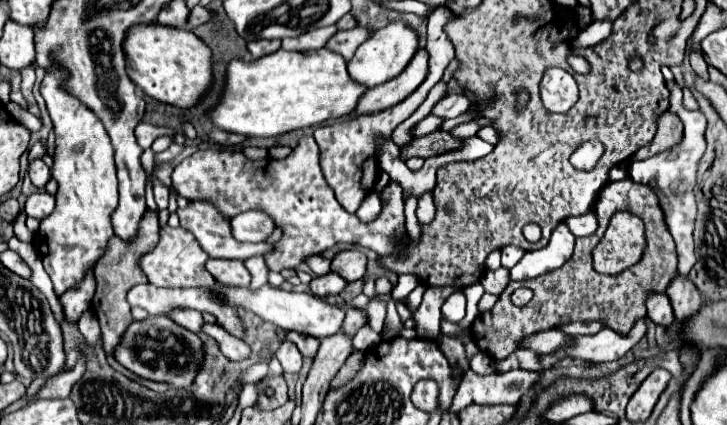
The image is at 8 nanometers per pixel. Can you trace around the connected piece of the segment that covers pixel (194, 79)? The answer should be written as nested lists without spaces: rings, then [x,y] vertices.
[[[160,23],[132,25],[124,37],[126,73],[146,95],[176,107],[192,107],[212,83],[210,49],[186,29],[164,27]]]

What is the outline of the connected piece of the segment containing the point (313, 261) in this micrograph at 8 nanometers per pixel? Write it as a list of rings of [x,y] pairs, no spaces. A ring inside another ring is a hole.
[[[312,255],[312,257],[308,257],[304,263],[306,263],[316,275],[324,275],[324,273],[330,271],[330,261],[328,261],[326,257],[322,257],[322,255]]]

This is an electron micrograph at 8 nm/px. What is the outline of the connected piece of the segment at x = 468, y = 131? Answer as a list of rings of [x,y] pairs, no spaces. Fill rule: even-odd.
[[[478,119],[478,121],[470,121],[470,123],[460,123],[460,125],[456,125],[456,127],[450,131],[450,135],[456,137],[456,139],[466,139],[476,135],[484,125],[490,125],[490,121]]]

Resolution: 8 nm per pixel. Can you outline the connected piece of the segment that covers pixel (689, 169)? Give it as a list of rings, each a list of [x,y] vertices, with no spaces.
[[[682,107],[682,123],[684,127],[684,135],[682,141],[674,147],[670,147],[668,151],[648,157],[644,161],[632,161],[630,163],[630,177],[634,181],[646,183],[650,185],[656,195],[660,197],[660,205],[662,211],[666,215],[666,223],[668,229],[676,241],[676,253],[678,253],[678,271],[682,275],[690,273],[692,265],[696,263],[696,255],[694,255],[694,241],[692,241],[692,231],[694,231],[694,219],[696,219],[696,199],[694,199],[694,185],[696,185],[696,165],[700,155],[704,153],[704,129],[706,129],[706,119],[700,111],[688,111]]]

